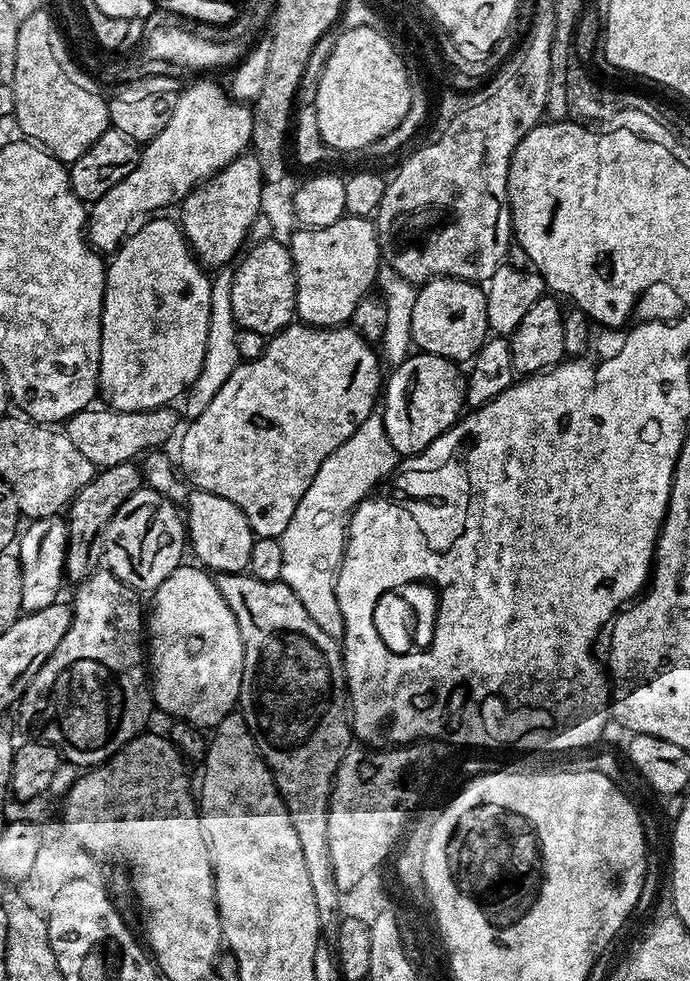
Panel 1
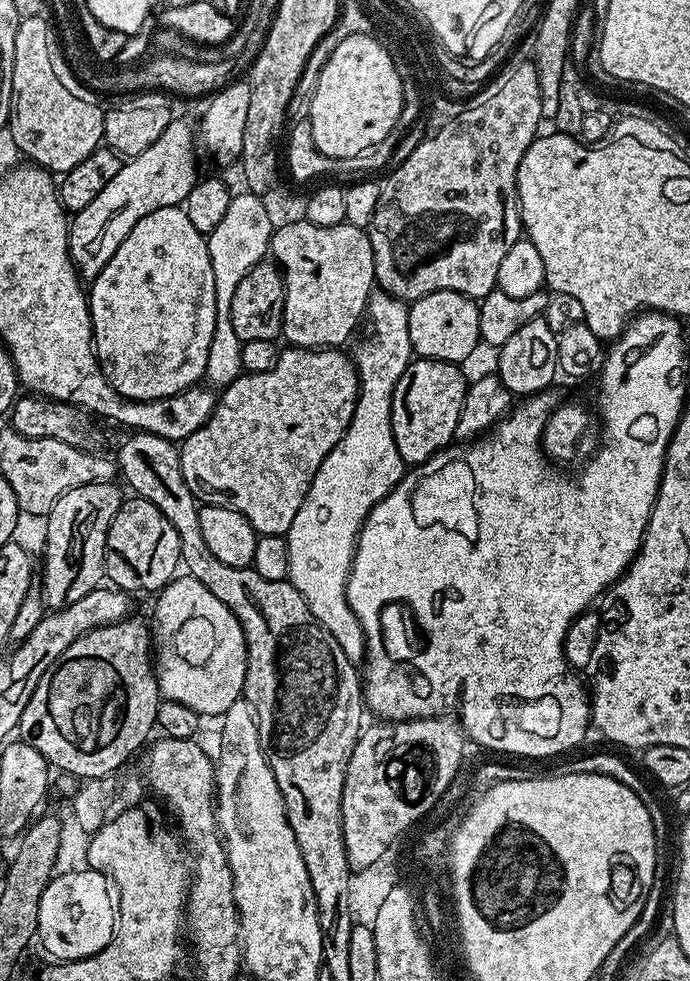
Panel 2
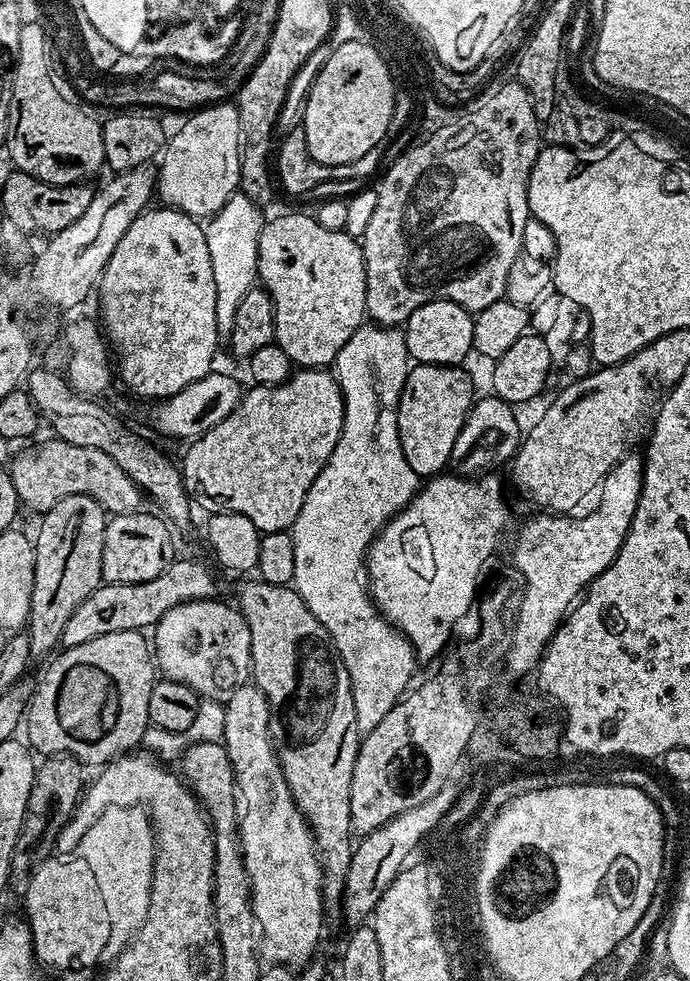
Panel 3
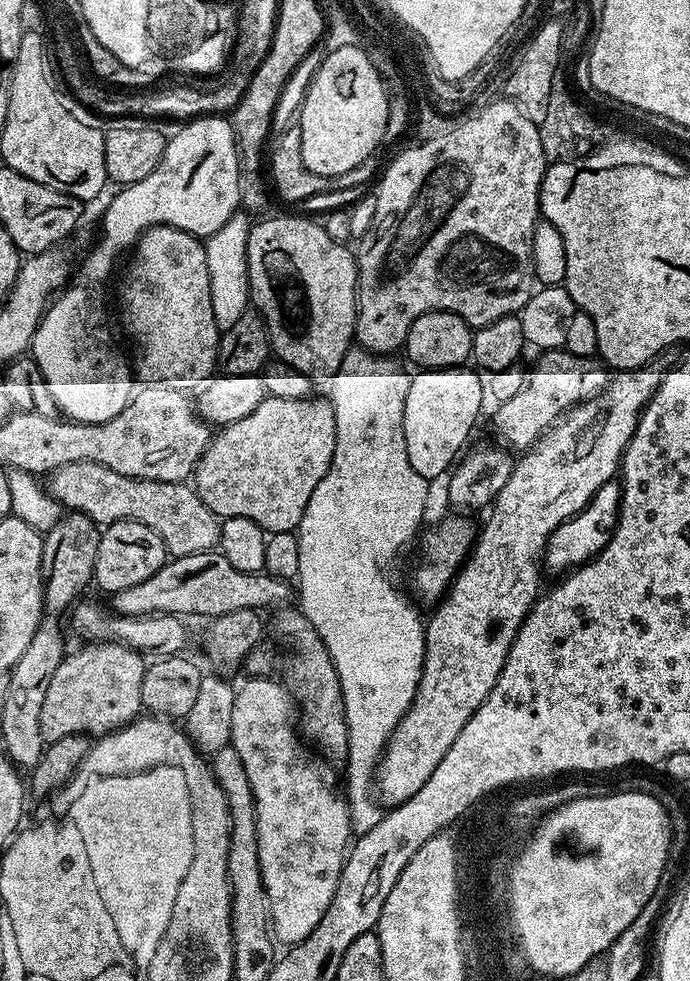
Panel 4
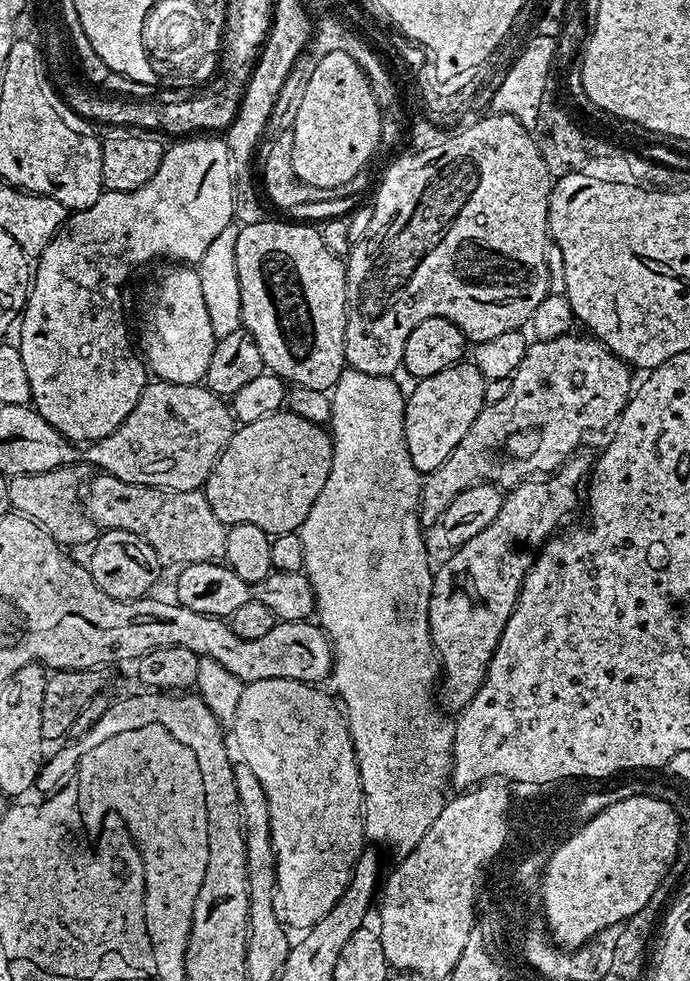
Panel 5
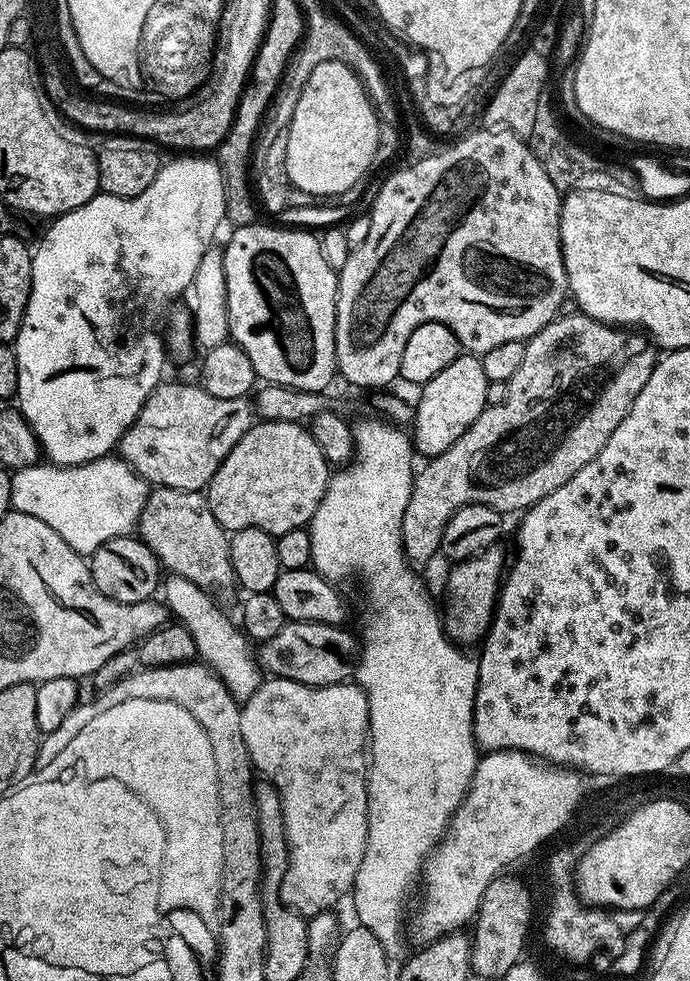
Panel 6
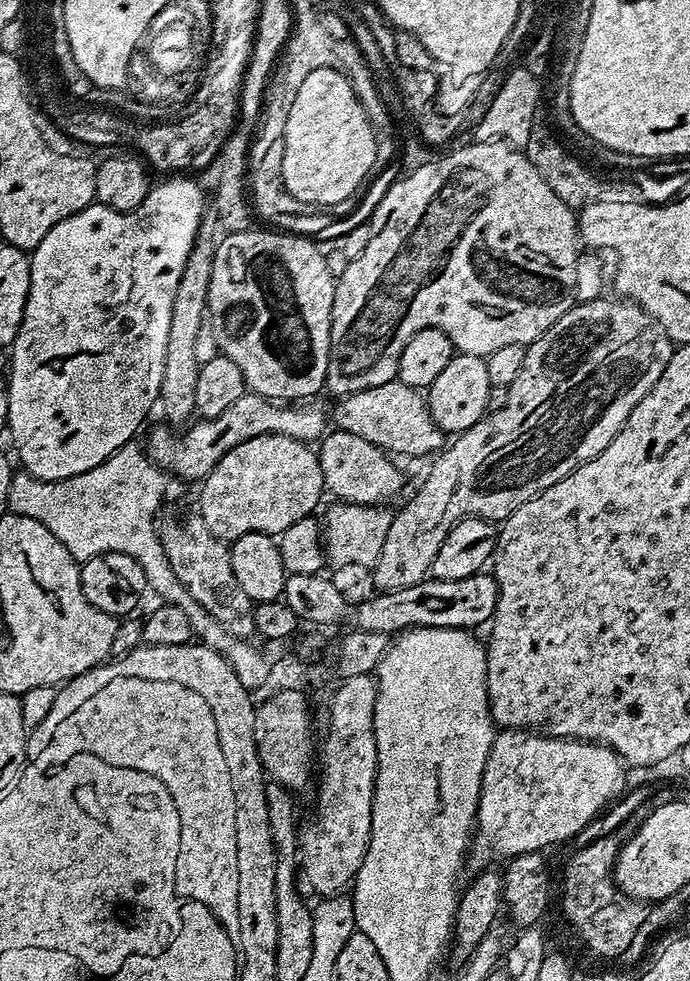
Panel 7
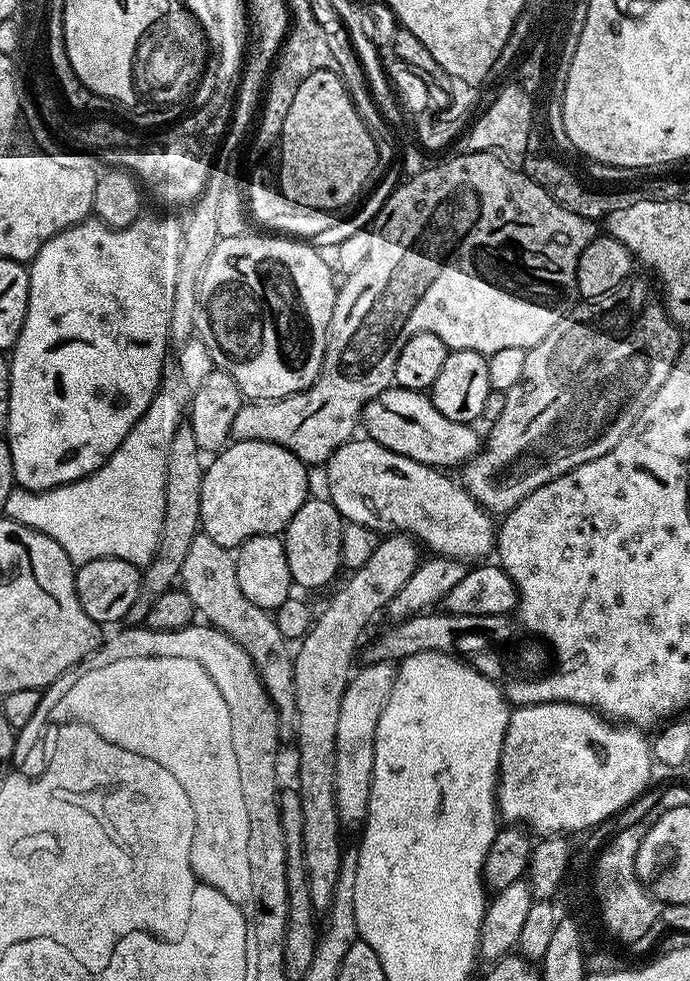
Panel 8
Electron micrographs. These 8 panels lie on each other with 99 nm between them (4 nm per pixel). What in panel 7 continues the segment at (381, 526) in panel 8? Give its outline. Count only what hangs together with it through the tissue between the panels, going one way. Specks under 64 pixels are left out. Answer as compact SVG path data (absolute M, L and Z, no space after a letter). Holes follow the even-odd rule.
M329 431L319 441L318 455L325 489L329 493L333 492L337 501L384 506L389 503L387 500L392 500L399 494L400 487L404 484L403 474L396 469L397 461L384 449L366 442L366 438L358 438L358 434Z

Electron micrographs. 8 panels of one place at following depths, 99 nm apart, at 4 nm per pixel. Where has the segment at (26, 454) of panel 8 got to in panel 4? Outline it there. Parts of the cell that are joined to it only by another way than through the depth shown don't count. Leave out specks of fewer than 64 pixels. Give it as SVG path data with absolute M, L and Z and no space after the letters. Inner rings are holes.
M205 114L189 119L185 124L188 124L185 128L168 136L162 162L158 162L153 172L146 174L142 182L129 184L117 191L120 193L109 202L104 212L96 245L81 258L77 268L75 265L70 279L51 297L44 317L38 322L30 356L50 386L50 394L57 409L69 421L77 424L110 422L110 418L122 414L134 395L132 372L123 354L112 345L111 330L100 324L104 320L104 283L112 272L112 263L124 251L127 253L147 228L165 224L189 232L191 236L207 238L216 233L240 208L240 157L236 155L236 133L232 131L231 119L220 114Z

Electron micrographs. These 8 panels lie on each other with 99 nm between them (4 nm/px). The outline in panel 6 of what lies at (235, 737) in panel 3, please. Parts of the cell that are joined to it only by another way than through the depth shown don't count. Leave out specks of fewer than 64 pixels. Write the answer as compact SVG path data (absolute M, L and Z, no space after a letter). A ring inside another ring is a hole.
M268 678L261 683L258 690L254 690L252 697L242 704L240 710L240 729L244 745L248 751L248 758L253 769L261 777L272 781L282 798L282 814L286 818L286 838L288 839L288 865L286 878L282 878L280 897L287 908L292 908L305 918L311 918L319 912L335 909L340 899L351 893L354 882L358 878L358 866L362 866L362 858L366 854L368 845L368 770L370 767L370 725L368 723L368 696L355 682L331 684L325 688L311 688L299 684L296 680L282 680Z

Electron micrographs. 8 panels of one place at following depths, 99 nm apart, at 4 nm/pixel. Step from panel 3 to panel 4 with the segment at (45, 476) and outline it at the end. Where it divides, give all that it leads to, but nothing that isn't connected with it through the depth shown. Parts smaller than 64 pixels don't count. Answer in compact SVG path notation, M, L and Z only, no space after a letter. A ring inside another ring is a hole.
M70 462L56 469L47 480L48 492L58 503L65 504L65 509L86 514L97 526L107 526L119 520L133 520L142 522L142 526L150 526L150 530L154 530L154 534L162 538L169 557L211 552L217 547L220 539L221 521L214 515L212 509L204 505L195 487L187 483L171 484L157 480L139 480L133 476L118 474L106 466L98 466L98 462Z

